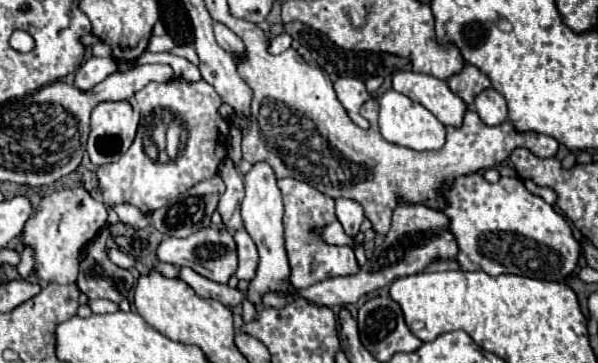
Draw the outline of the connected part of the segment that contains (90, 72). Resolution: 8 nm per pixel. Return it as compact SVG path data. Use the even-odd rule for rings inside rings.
M89 57L85 65L81 65L75 73L75 87L79 87L81 91L87 91L115 71L117 71L117 65L111 57Z

